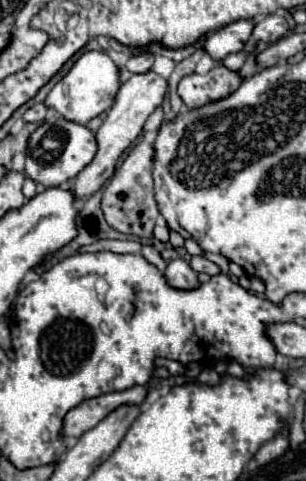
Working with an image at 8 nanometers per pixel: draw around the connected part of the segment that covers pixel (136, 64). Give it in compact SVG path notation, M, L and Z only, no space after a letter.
M138 53L138 55L128 59L126 69L130 73L146 73L146 71L150 71L152 63L154 63L154 55L152 53Z

